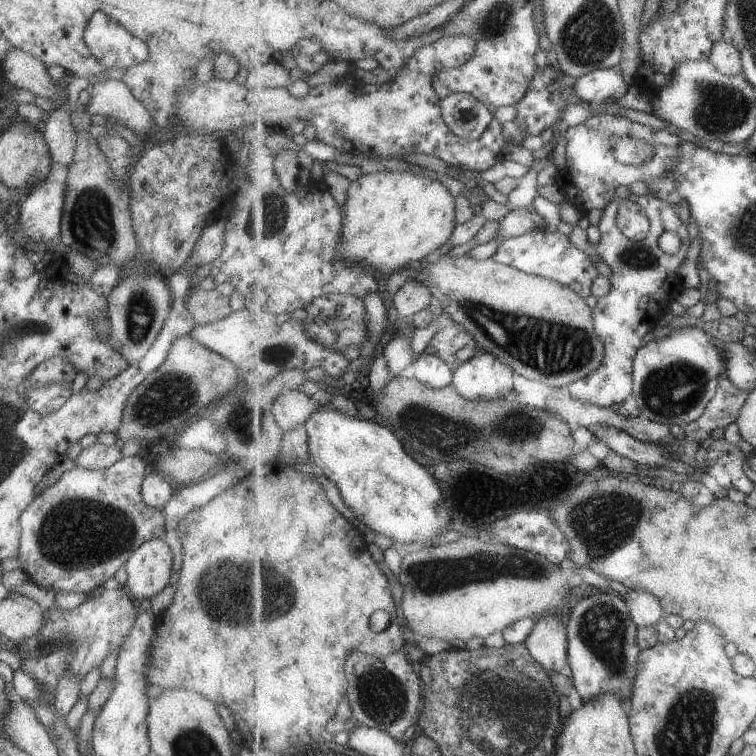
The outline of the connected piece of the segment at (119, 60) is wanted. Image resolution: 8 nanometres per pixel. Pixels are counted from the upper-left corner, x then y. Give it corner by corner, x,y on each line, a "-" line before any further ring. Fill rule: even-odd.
99,10
90,18
83,38
91,54
104,67
140,67
151,56
148,46
113,20
106,11

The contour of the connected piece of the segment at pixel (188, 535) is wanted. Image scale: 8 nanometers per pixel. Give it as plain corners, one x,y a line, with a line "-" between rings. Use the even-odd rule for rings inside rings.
275,460
275,461
272,461
272,462
271,462
271,463
269,463
269,464
268,464
268,465
266,465
266,466
264,466
264,467
256,467
256,468
250,468
250,470
248,470
248,474
247,474
247,476
246,476
246,477
245,477
245,478
244,478
244,479
242,479
242,480
240,480
240,482
238,482
238,484
236,484
236,485
235,485
235,486
232,486
232,488
230,488
230,489
229,489
229,490
226,490
226,491
225,491
225,492
224,492
224,493
221,493
221,494
220,494
220,495
219,495
219,496
216,496
216,497
215,497
215,498
214,498
214,499
213,499
213,500
210,500
210,502
208,502
208,503
207,503
207,504
206,504
206,505
205,505
205,506
202,506
202,507
201,507
201,508
196,508
196,509
195,509
195,510
192,510
192,512
190,512
190,513
189,513
189,514
188,514
188,515
187,515
187,516
186,516
186,517
185,517
185,518
184,518
184,519
183,519
183,520
180,520
180,524
178,524
178,527
177,527
177,528
176,528
176,531
177,531
177,532
178,532
178,535
179,535
179,536
180,536
180,538
181,538
181,540
182,540
182,545
183,545
183,561
184,561
184,562
182,562
182,568
181,568
181,570
180,570
180,575
179,575
179,576
180,576
180,577
179,577
179,579
178,579
178,583
177,583
177,586
178,586
178,588
176,588
176,594
174,594
174,602
172,602
172,604
170,604
170,607
169,607
169,608
168,608
168,610
166,610
166,612
164,612
164,613
163,613
163,614
160,614
160,615
159,615
159,616
156,616
156,623
155,623
155,638
154,638
154,639
153,639
153,641
152,641
152,645
151,645
151,652
150,652
150,655
149,655
149,660
148,660
148,663
147,663
147,668
146,668
146,669
145,669
145,671
144,671
144,672
143,672
143,674
144,674
144,675
145,675
145,680
146,680
146,681
147,681
147,682
148,682
148,683
149,683
149,684
150,684
150,685
158,685
158,686
159,686
159,687
162,687
162,688
164,688
164,689
180,689
180,688
186,688
186,689
189,689
189,690
192,690
192,691
195,691
195,692
196,692
196,693
199,693
199,694
202,694
202,696
206,696
206,698
210,698
210,700
212,700
212,702
222,702
222,704
224,704
224,706
228,706
228,708
230,708
230,710
232,710
232,714
234,714
234,720
236,720
236,728
238,728
238,730
240,730
240,734
242,734
242,746
246,746
246,748
250,748
250,750
270,750
270,752
284,752
284,750
288,750
288,748
294,748
294,746
300,746
300,744
314,744
314,742
320,742
320,740
322,740
322,734
324,734
324,730
326,730
326,726
328,726
328,724
330,724
330,722
332,722
332,720
334,720
334,716
336,716
336,712
337,712
337,710
336,710
336,708
338,708
338,706
340,706
340,704
341,704
341,703
342,703
342,700
343,700
343,699
344,699
344,696
347,696
347,694
348,694
348,693
349,693
349,688
348,688
348,686
350,686
350,680
348,680
348,674
346,674
346,660
348,660
348,656
350,656
350,652
352,652
352,648
358,648
358,646
368,646
368,648
370,648
370,644
376,644
376,650
374,650
374,653
376,653
376,654
378,654
378,653
382,653
382,654
384,654
384,655
390,655
390,654
393,654
393,652
394,652
394,651
396,651
396,650
399,650
399,649
402,649
402,648
408,648
408,644
407,644
407,642
406,642
406,639
404,639
404,636
402,636
402,625
403,625
403,624
404,624
404,622
406,622
406,620
407,620
407,618
406,618
406,616
404,616
404,614
403,614
403,612
402,612
402,610
401,610
401,608
400,608
400,606
398,606
398,602
397,602
397,600
396,600
396,596
395,596
395,592
394,592
394,585
393,585
393,584
392,584
392,583
391,583
391,580
390,580
390,578
388,578
388,577
387,577
387,576
386,576
386,574
384,574
384,572
382,572
382,568
380,568
380,564
379,564
379,558
380,558
380,557
379,557
379,554
378,554
378,553
377,553
377,551
376,551
376,550
375,550
375,547
374,547
374,546
373,546
373,545
372,545
372,544
371,544
371,542
370,542
370,540
369,540
369,536
368,536
368,535
366,535
366,534
365,534
365,532
364,532
364,531
362,531
362,530
361,530
361,529
360,529
360,528
359,528
359,527
358,527
358,526
356,526
356,525
355,525
355,524
354,524
354,523
352,523
352,522
350,522
350,520
348,520
348,518
346,518
346,516
343,516
343,515
342,515
342,514
340,514
340,510
338,510
338,508
336,508
336,506
334,506
334,504
332,504
332,500
330,500
330,498
328,498
328,492
326,492
326,488
324,488
324,486
322,486
322,484
320,484
320,482
318,482
318,478
316,478
316,474
315,474
315,475
312,475
312,474
310,474
310,473
309,473
309,472
307,472
307,471
305,471
305,470
304,470
304,469
302,469
302,468
298,468
298,467
294,467
294,466
292,466
292,465
288,465
288,464
287,464
287,463
284,463
284,462
283,462
283,461
281,461
281,460
-
378,610
381,610
381,611
386,611
386,612
388,612
388,613
389,613
389,614
390,614
390,615
391,615
391,617
392,617
392,620
390,620
390,625
389,625
389,627
388,627
388,628
387,628
387,629
385,629
385,630
384,630
384,631
382,631
382,632
376,632
376,630
374,630
374,628
372,628
372,616
374,616
374,614
376,614
376,612
378,612
-
278,612
280,612
280,614
282,614
282,616
278,616
278,618
276,618
276,620
268,620
268,618
272,618
272,616
274,616
274,614
278,614

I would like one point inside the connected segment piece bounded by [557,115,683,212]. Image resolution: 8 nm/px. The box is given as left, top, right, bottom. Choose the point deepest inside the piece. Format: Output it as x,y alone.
593,174

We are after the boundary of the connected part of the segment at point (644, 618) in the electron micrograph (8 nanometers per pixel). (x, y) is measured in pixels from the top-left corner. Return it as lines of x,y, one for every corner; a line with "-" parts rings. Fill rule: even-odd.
628,588
628,592
625,598
640,630
649,627
659,628
667,615
661,600
654,594
641,589

